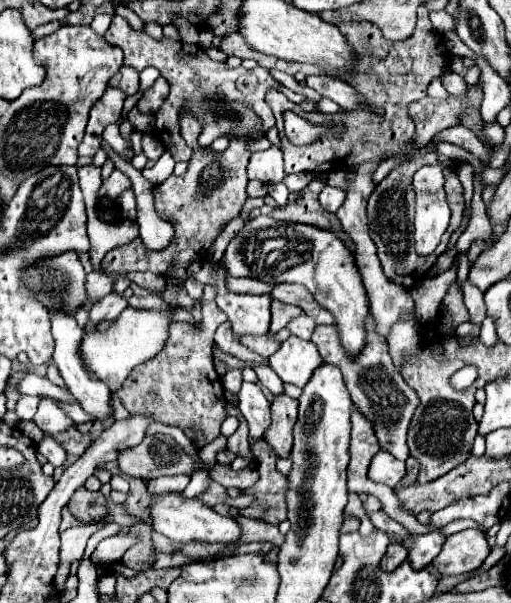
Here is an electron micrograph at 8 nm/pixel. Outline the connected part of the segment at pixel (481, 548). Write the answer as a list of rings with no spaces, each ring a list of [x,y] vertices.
[[[465,529],[447,537],[443,551],[433,559],[433,567],[441,575],[471,573],[483,565],[491,547],[479,529]]]

